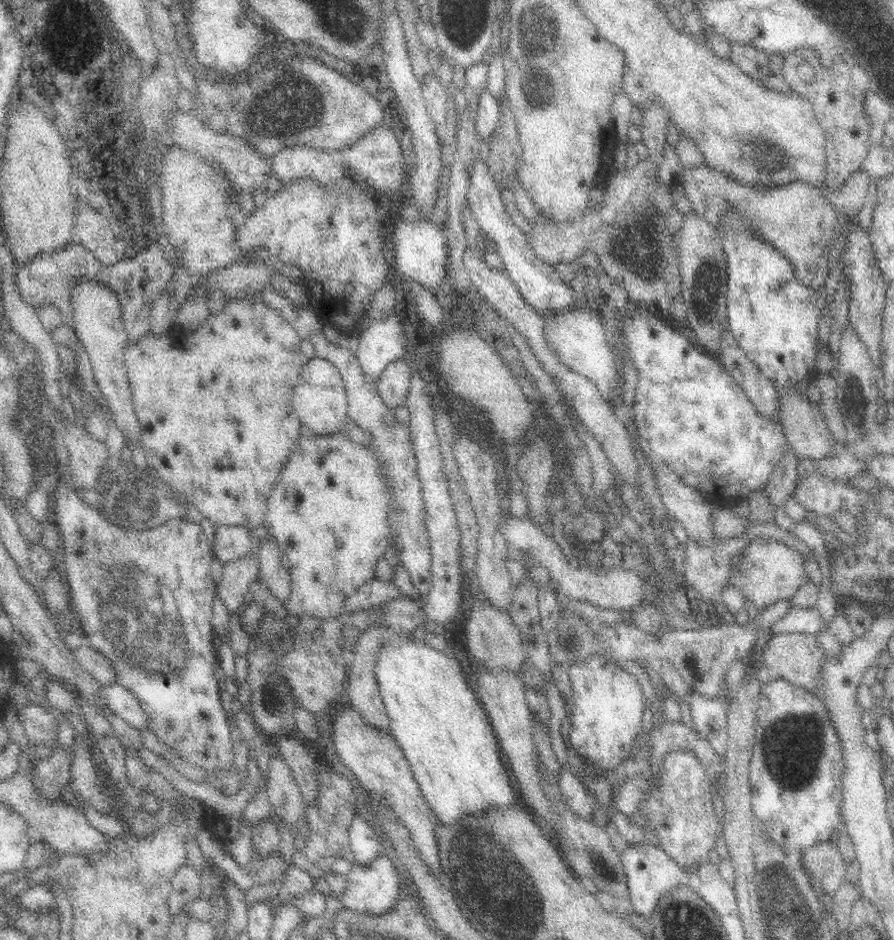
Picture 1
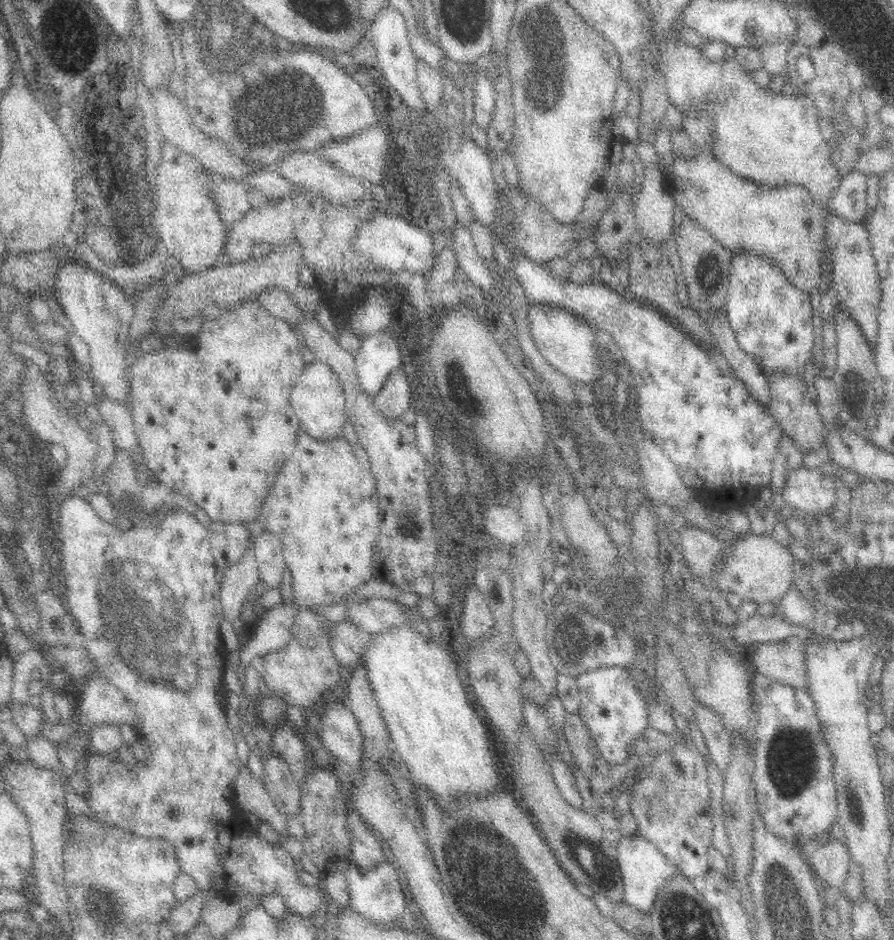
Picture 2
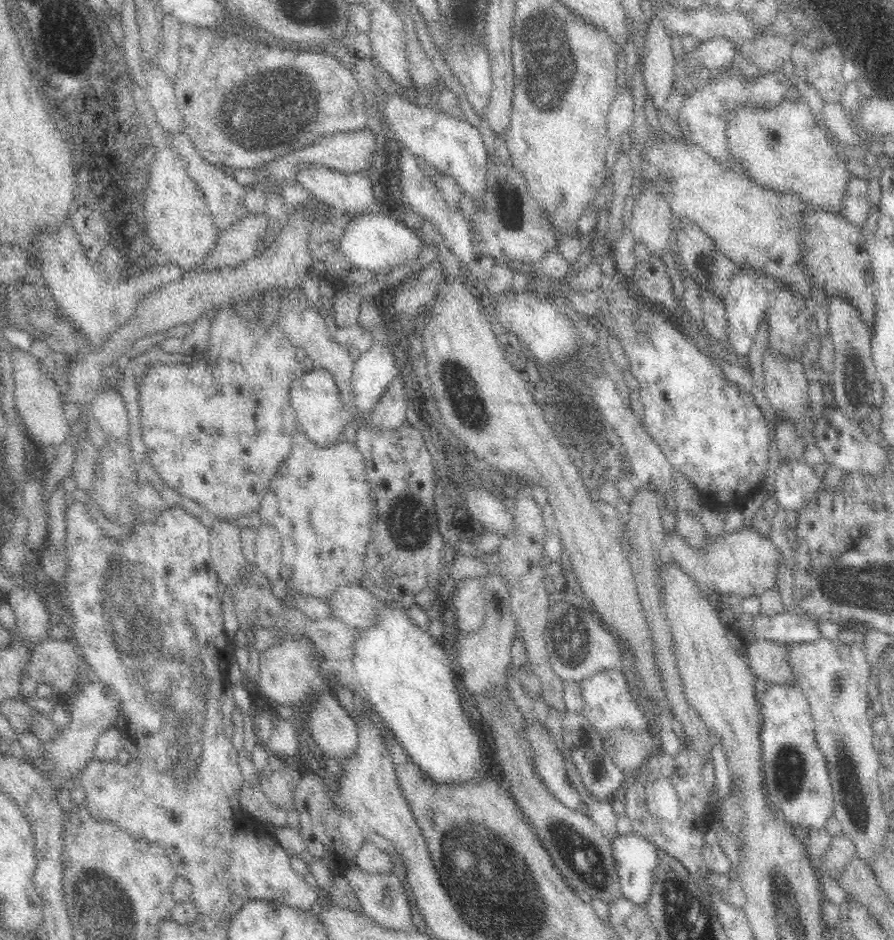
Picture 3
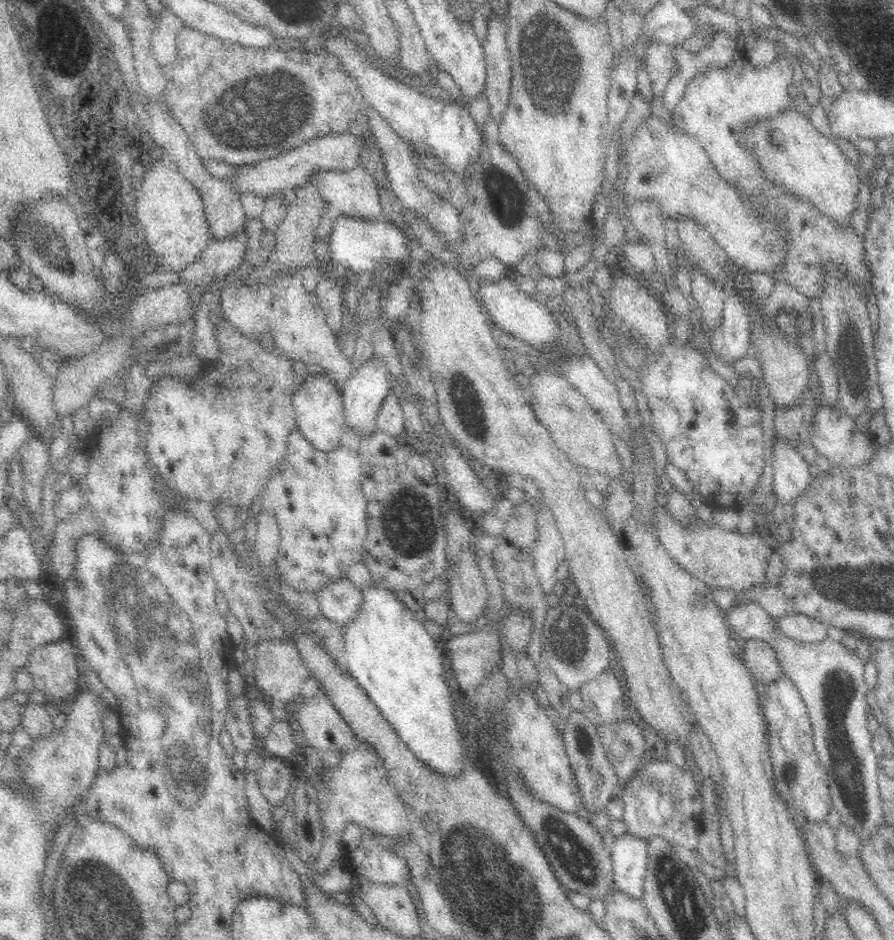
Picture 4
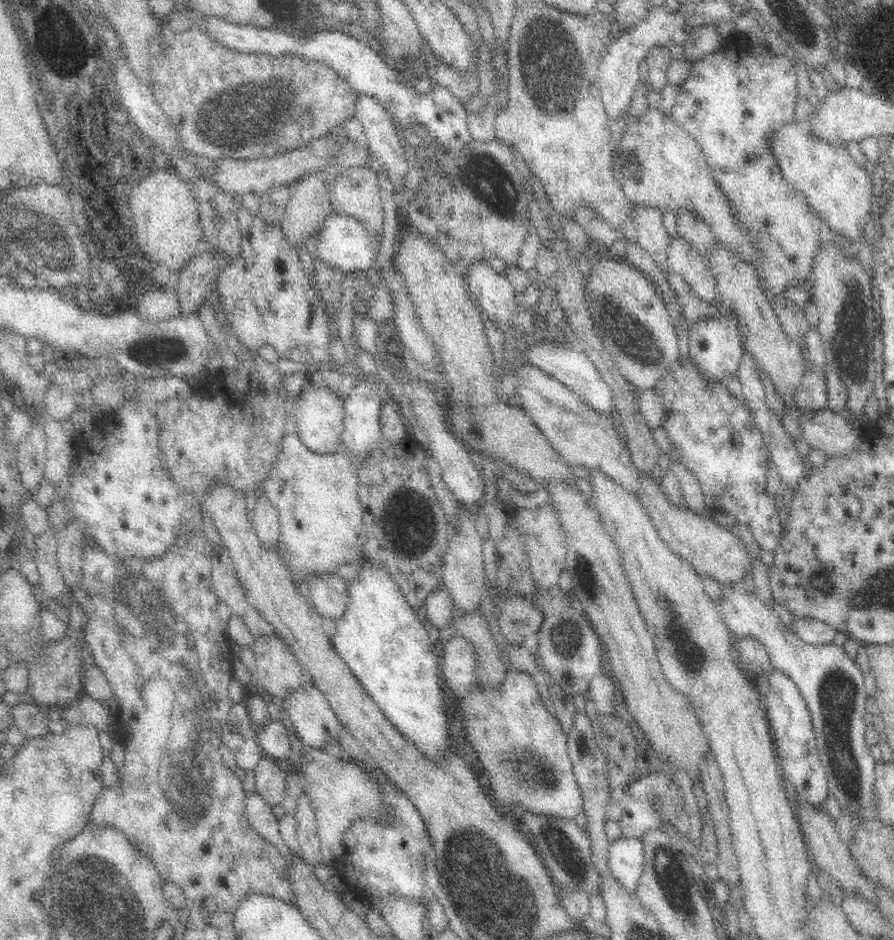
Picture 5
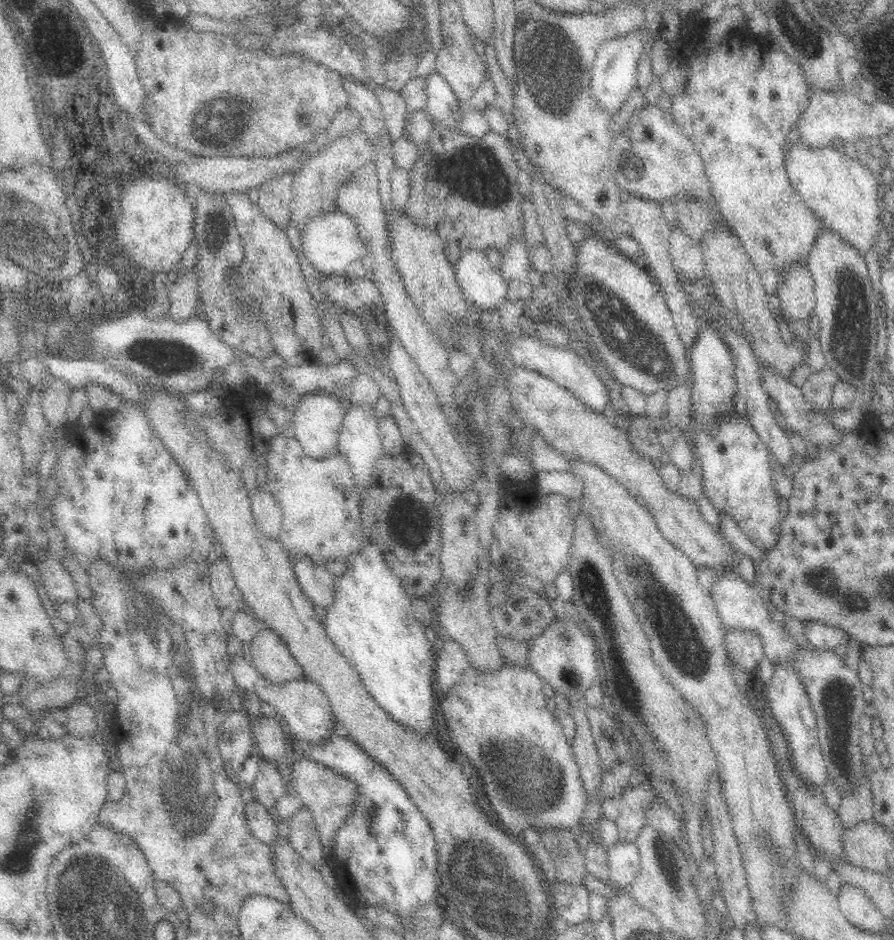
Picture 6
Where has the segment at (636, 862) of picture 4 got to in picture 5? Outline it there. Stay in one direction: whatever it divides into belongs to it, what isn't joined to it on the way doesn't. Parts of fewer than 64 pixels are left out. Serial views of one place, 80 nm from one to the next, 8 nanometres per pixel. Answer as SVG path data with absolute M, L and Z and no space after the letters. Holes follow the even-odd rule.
M614 837L608 854L608 867L614 879L634 893L643 870L643 847L638 838Z

